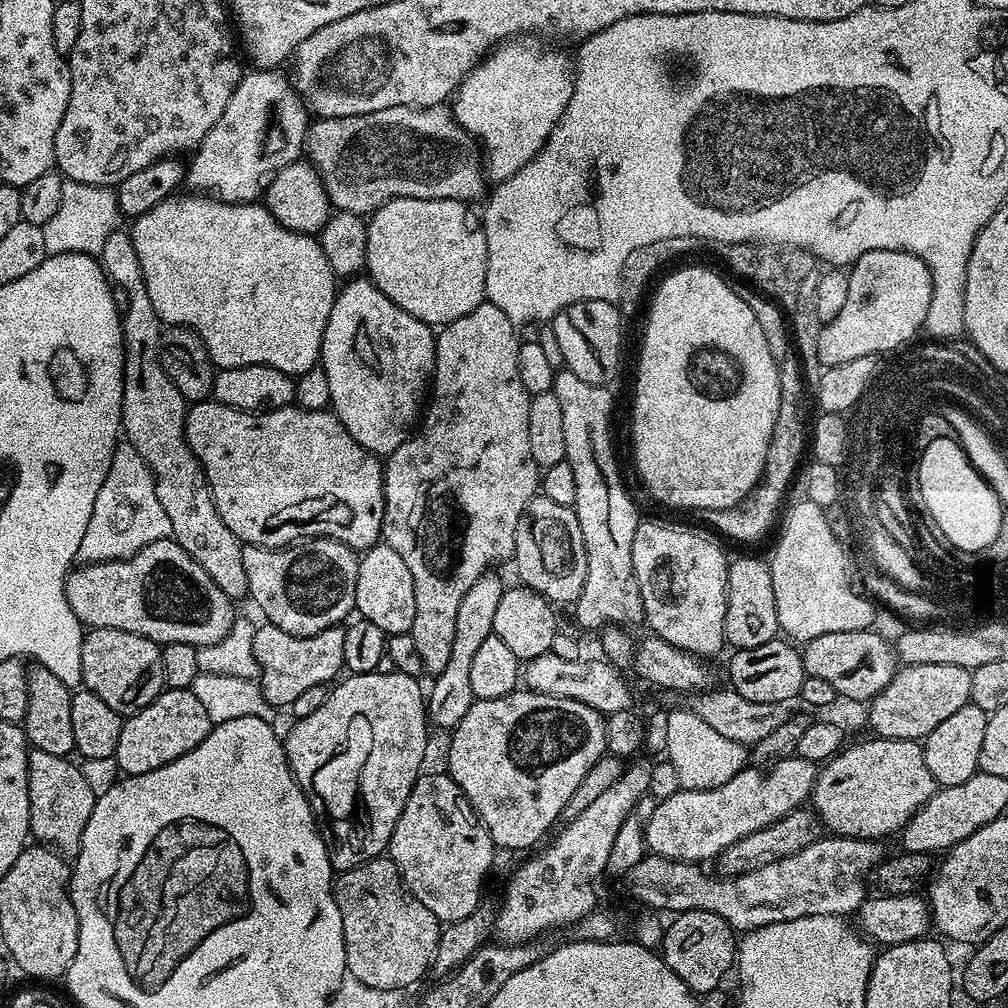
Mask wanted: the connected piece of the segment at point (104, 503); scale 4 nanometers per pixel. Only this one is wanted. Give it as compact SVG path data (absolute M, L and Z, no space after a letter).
M119 443L112 455L111 468L94 502L90 525L78 548L79 563L98 564L102 561L132 557L150 542L169 539L172 535L170 518L158 500L153 474L132 444Z

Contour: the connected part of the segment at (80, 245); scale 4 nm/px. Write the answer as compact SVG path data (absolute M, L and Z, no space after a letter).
M65 179L62 186L62 200L58 210L43 224L46 250L49 254L86 254L99 257L102 245L108 241L112 232L117 231L116 224L122 220L122 213L116 193L107 184L87 184Z

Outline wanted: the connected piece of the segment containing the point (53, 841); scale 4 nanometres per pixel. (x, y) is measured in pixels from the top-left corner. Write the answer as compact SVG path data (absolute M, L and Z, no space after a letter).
M32 748L28 753L28 797L30 798L29 833L36 836L41 845L60 853L65 858L74 858L80 853L82 834L86 822L94 814L98 793L90 790L86 778L82 778L80 764L67 756L46 754L46 750Z

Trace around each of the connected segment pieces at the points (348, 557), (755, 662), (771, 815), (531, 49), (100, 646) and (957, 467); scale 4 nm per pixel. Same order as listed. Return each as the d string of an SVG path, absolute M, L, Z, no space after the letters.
M317 536L286 548L244 544L240 553L250 600L260 607L267 623L286 630L286 634L313 636L327 628L343 625L353 615L360 561L350 546Z
M777 638L762 642L762 646L741 648L731 654L732 661L728 664L728 676L732 679L730 687L732 691L742 694L742 698L750 698L750 702L788 704L799 697L805 678L804 658L795 643Z
M793 755L765 772L745 766L734 778L713 788L680 788L674 795L663 797L652 817L646 820L644 843L647 851L671 860L715 861L720 852L726 850L726 846L734 846L738 838L746 838L746 834L754 834L754 830L762 830L801 807L811 797L817 775L817 765Z
M532 34L504 41L469 72L454 93L452 114L478 141L489 181L508 180L533 160L570 102L573 61L569 53L544 44Z
M93 628L85 631L82 642L82 684L87 691L98 694L102 702L108 703L121 717L127 718L133 712L141 712L154 702L166 685L162 674L161 645L155 644L142 634L130 634L130 630L110 630L109 628Z
M938 442L932 444L928 456L922 454L920 459L924 463L924 472L920 472L920 480L924 480L922 508L934 510L931 520L939 520L940 528L944 528L960 548L969 548L972 554L980 554L993 547L1004 532L1006 508L988 481L973 469L968 456L960 453L956 444Z

